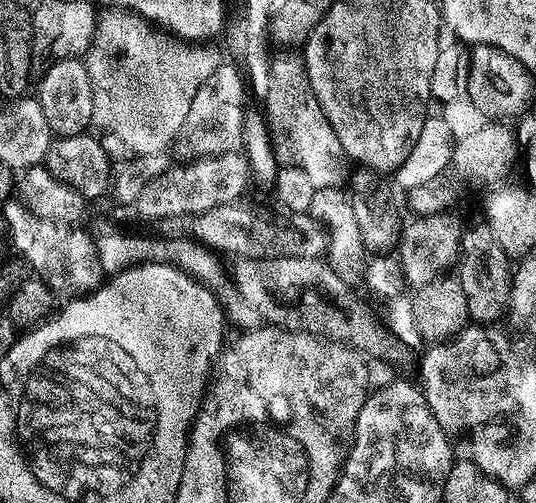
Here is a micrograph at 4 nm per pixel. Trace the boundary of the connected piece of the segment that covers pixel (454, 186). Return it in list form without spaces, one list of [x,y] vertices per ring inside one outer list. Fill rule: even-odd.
[[[485,120],[478,128],[476,122],[466,122],[462,134],[452,139],[452,154],[448,164],[427,184],[407,191],[408,206],[418,218],[443,215],[456,205],[468,191],[483,192],[499,187],[520,158],[520,145],[517,131],[506,122]],[[502,181],[502,182],[501,182]]]

